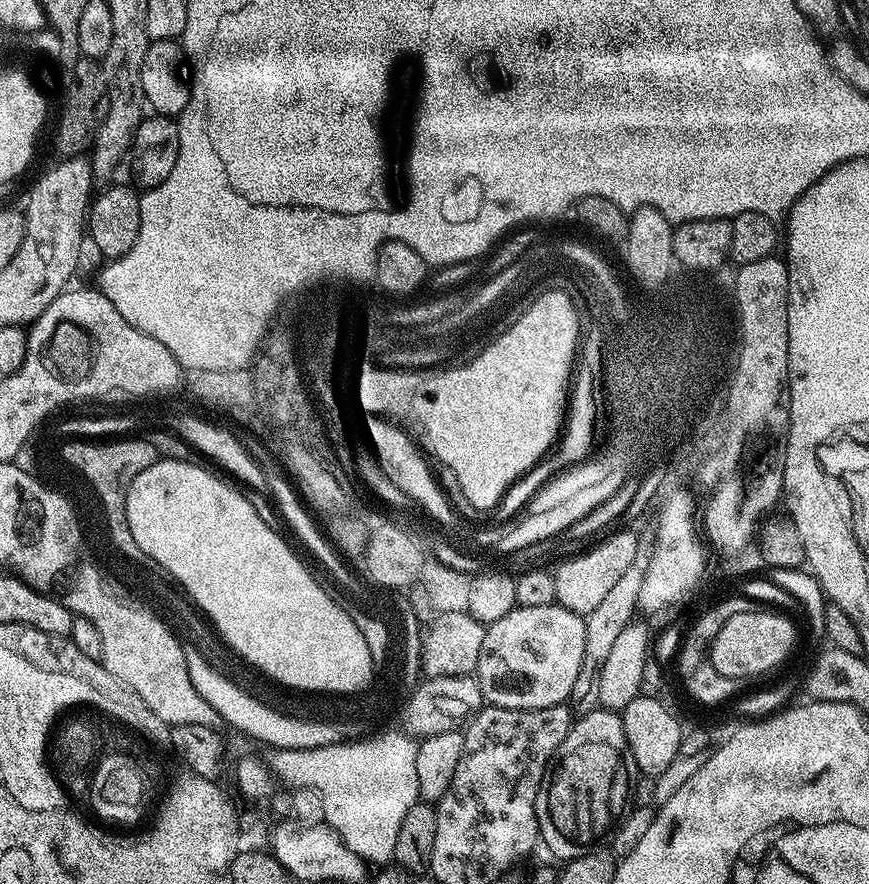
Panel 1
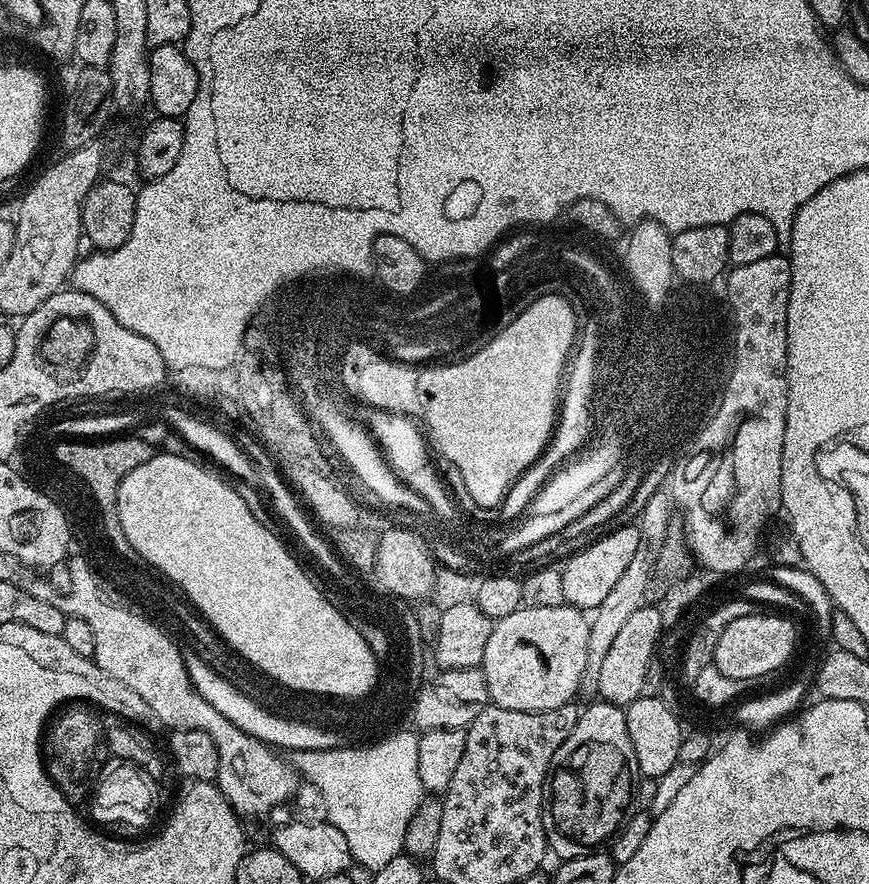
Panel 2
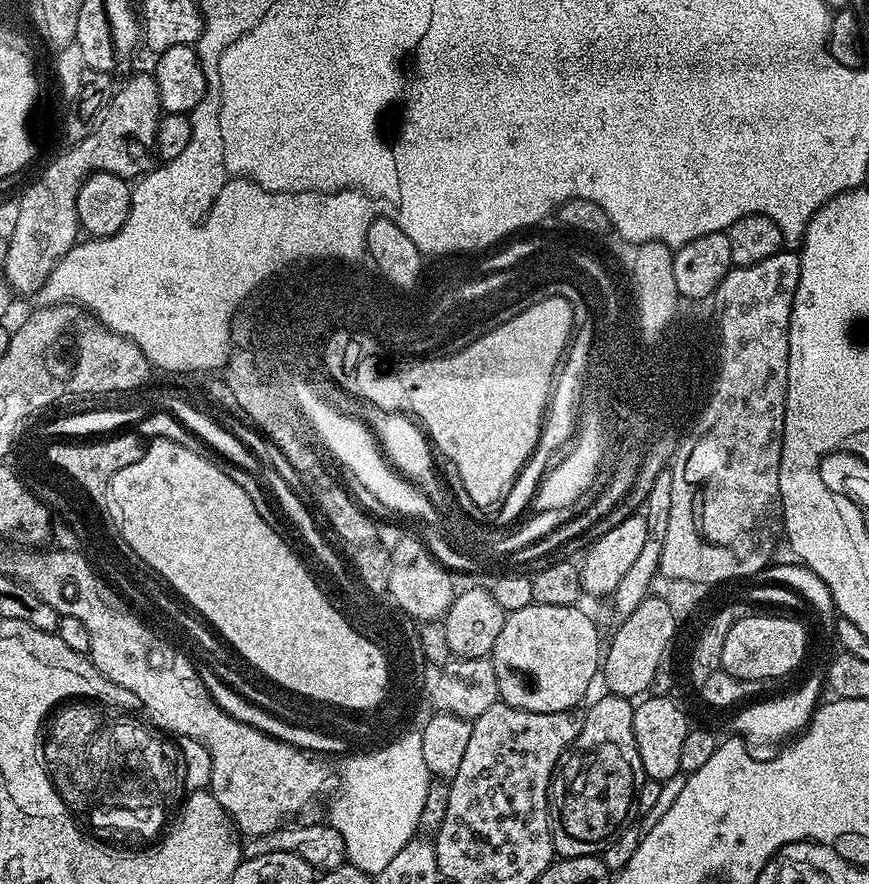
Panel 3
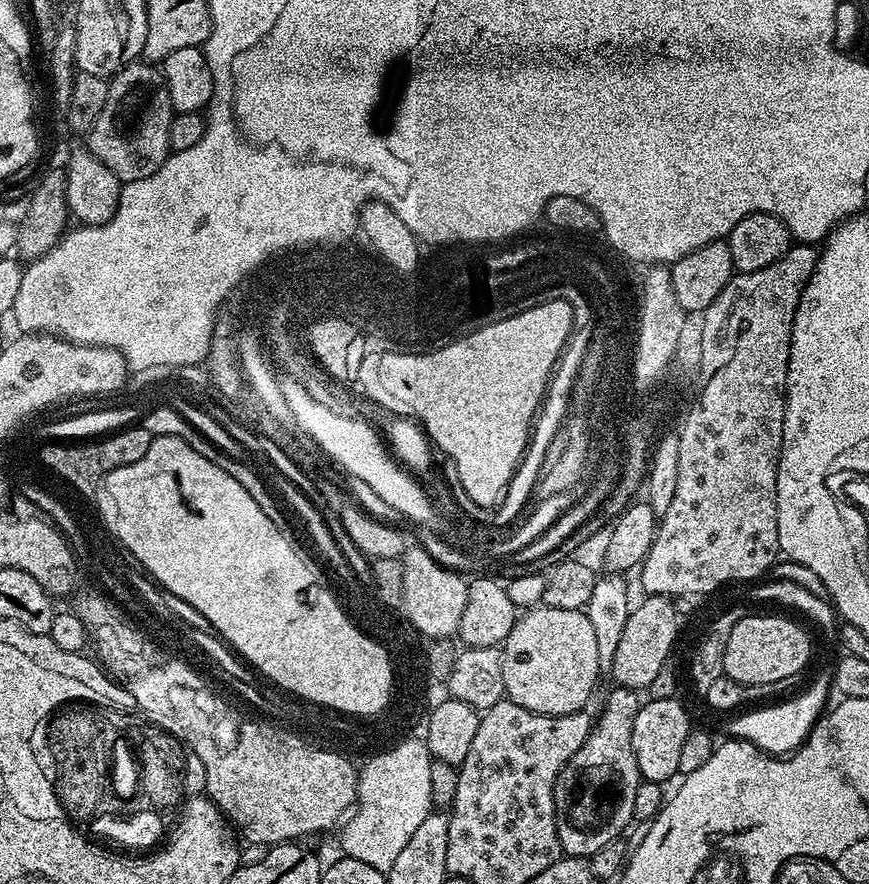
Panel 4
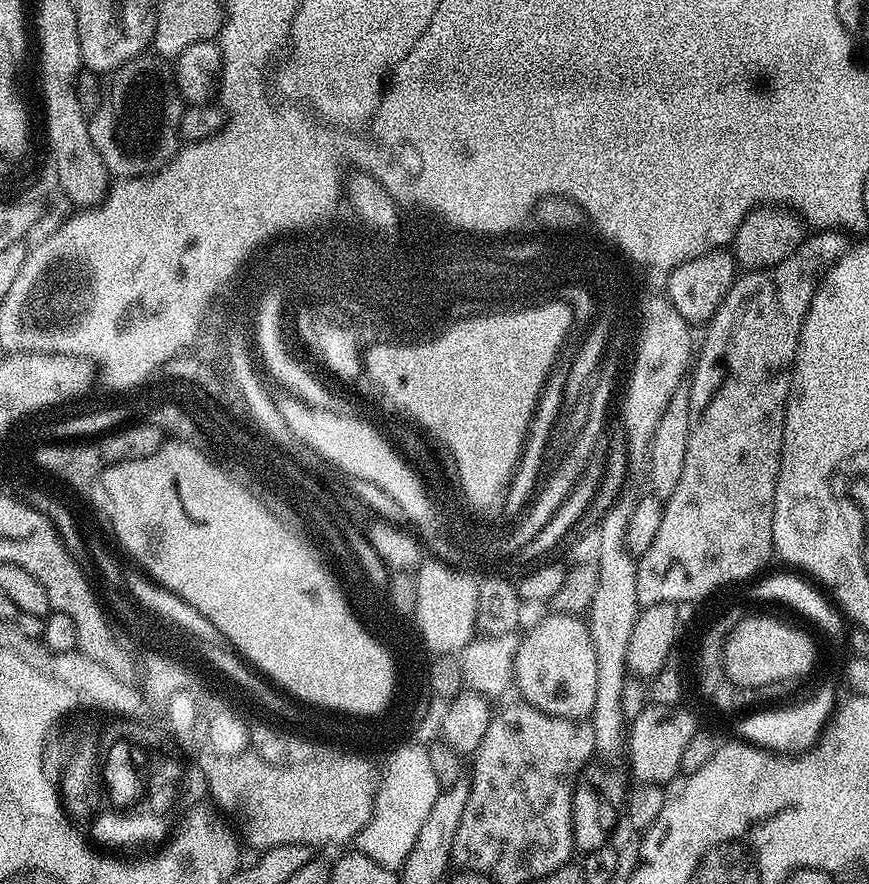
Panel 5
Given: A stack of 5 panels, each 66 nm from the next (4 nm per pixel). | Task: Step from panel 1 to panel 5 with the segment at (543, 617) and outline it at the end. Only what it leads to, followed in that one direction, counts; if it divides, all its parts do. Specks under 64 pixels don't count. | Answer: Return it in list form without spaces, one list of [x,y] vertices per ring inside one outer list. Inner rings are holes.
[[[548,614],[541,624],[536,624],[528,632],[528,637],[522,640],[516,654],[516,664],[512,667],[512,675],[514,677],[515,691],[520,691],[523,703],[531,704],[532,707],[542,710],[551,716],[561,716],[567,720],[582,720],[591,717],[594,710],[594,690],[598,686],[598,662],[594,658],[594,642],[590,638],[590,630],[587,623],[579,616],[561,616],[559,614]]]

